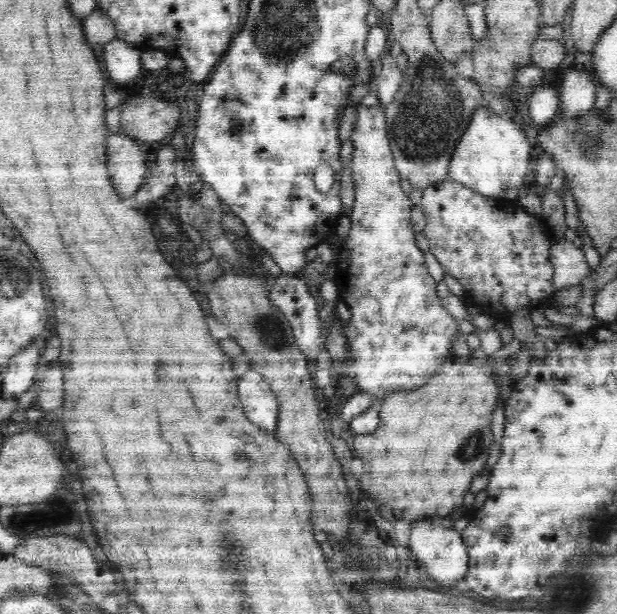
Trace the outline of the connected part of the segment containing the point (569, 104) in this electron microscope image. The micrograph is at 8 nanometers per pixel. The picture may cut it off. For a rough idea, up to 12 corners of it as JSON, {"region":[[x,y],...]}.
{"region":[[570,71],[562,79],[564,113],[575,118],[593,109],[594,77]]}

